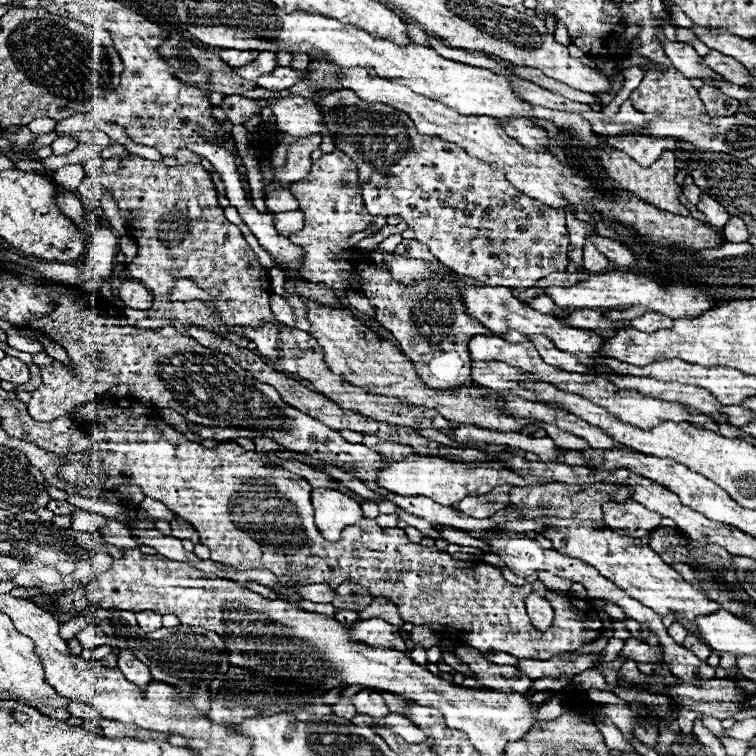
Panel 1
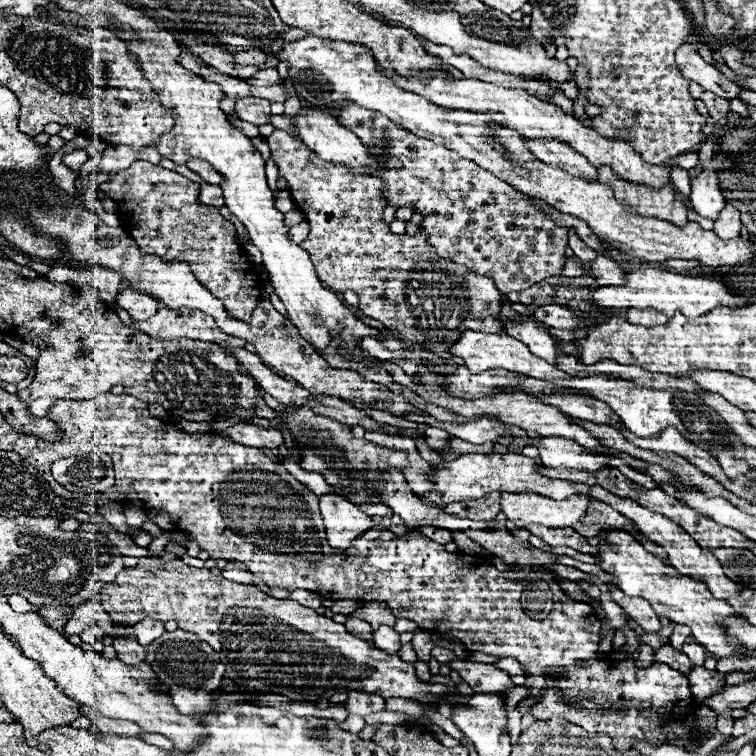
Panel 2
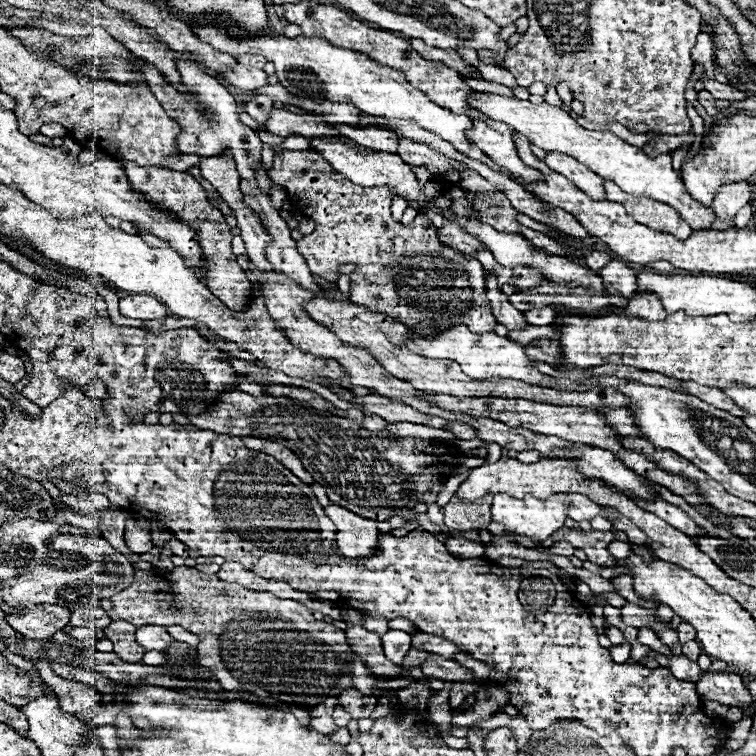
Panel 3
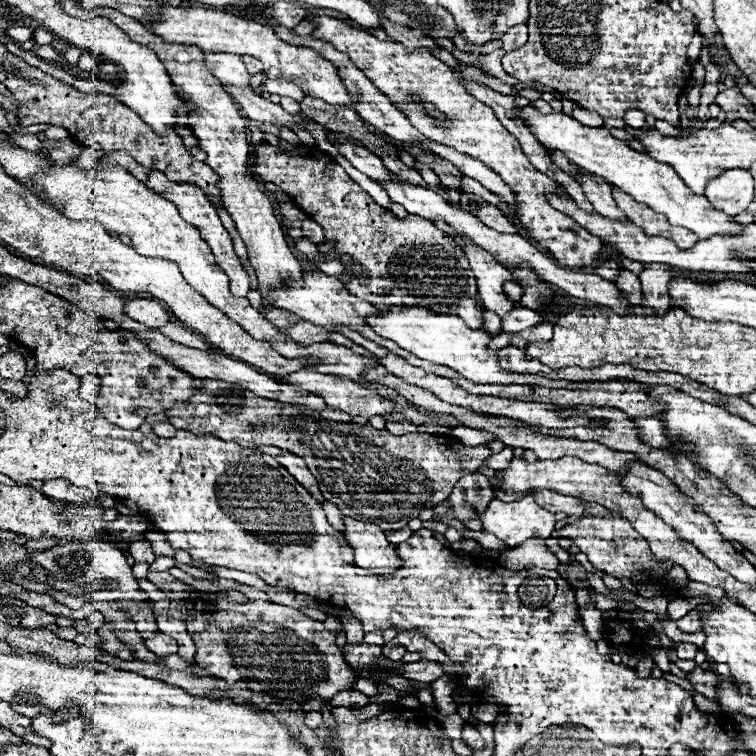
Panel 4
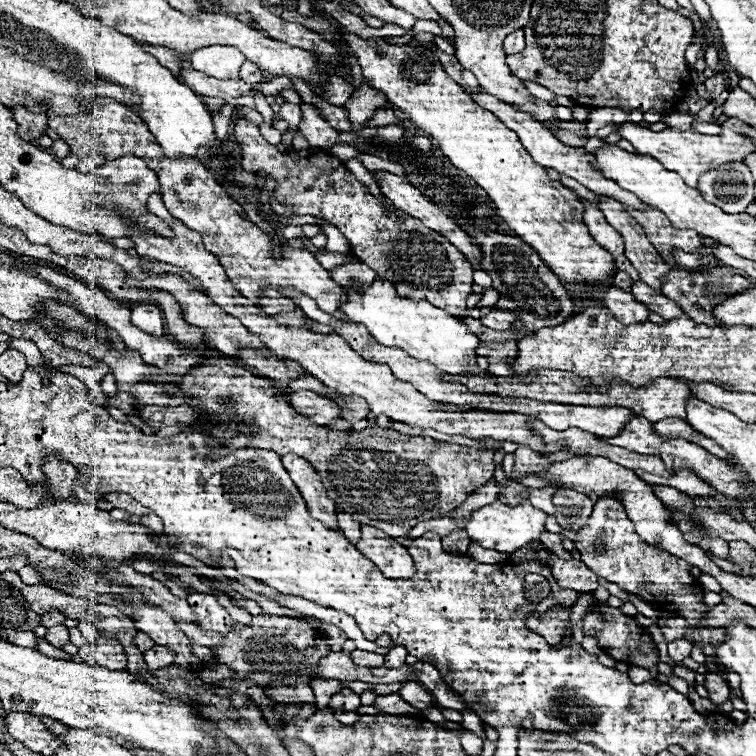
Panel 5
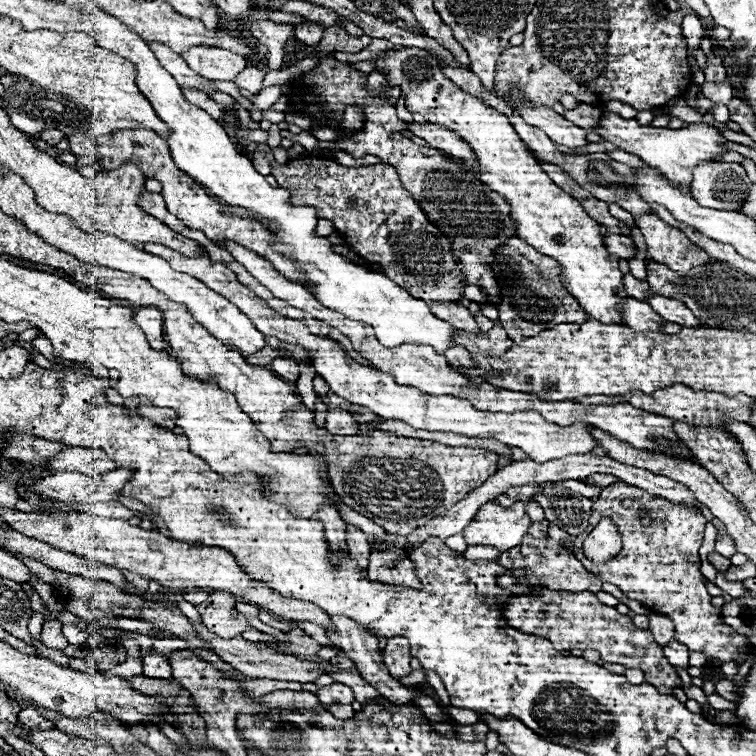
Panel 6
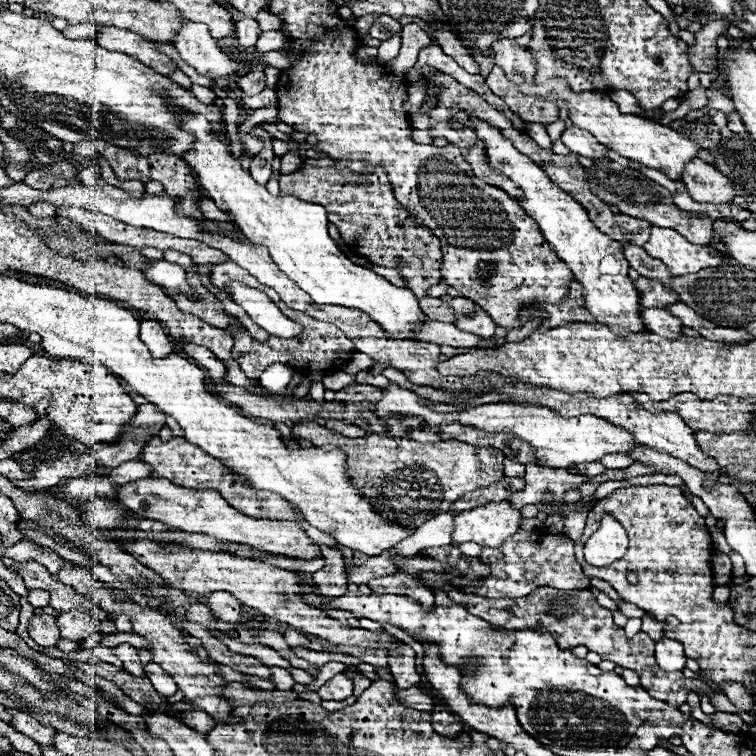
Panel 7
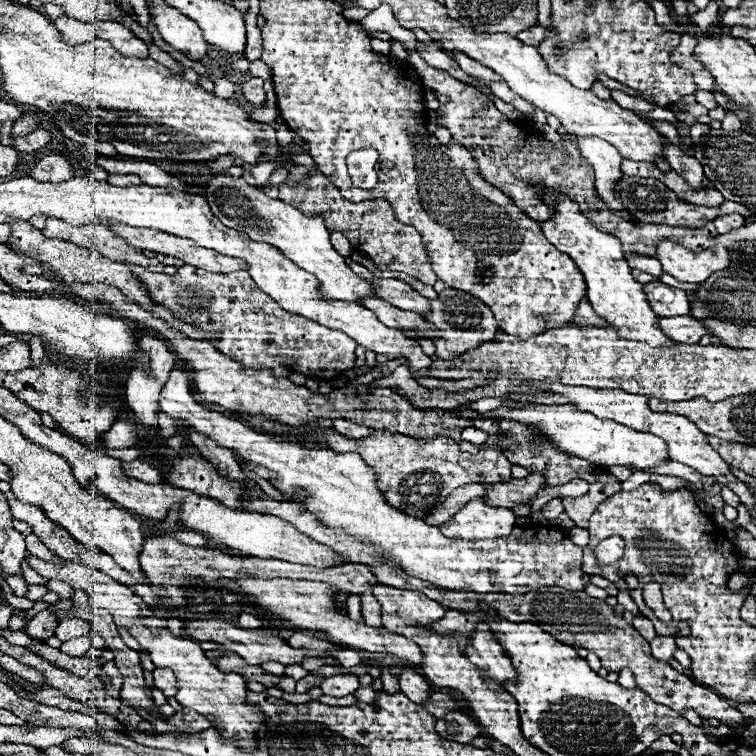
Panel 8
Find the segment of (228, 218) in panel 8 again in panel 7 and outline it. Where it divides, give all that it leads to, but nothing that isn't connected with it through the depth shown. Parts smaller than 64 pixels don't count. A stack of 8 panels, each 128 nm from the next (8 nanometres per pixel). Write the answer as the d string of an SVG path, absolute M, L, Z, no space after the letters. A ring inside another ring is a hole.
M184 116L182 128L196 136L194 150L184 152L182 158L196 170L208 196L222 212L232 216L232 222L250 242L268 246L270 256L280 270L308 292L316 304L358 308L372 316L372 320L376 320L388 334L398 338L414 336L412 328L426 320L418 308L418 298L408 288L398 288L372 270L350 262L328 236L328 220L322 206L302 202L294 196L272 196L262 184L254 182L246 170L242 170L228 146L210 134L210 122L204 116Z

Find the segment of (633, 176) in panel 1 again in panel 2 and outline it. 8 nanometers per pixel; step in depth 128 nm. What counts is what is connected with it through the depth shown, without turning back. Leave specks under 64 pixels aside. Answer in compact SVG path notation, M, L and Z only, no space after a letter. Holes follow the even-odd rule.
M608 166L598 168L598 180L602 184L612 186L612 190L616 192L616 198L624 206L628 206L632 214L656 216L658 220L668 220L670 224L676 224L680 228L688 222L688 210L684 208L682 202L674 198L674 192L670 186L656 190L650 186L630 184L620 180Z

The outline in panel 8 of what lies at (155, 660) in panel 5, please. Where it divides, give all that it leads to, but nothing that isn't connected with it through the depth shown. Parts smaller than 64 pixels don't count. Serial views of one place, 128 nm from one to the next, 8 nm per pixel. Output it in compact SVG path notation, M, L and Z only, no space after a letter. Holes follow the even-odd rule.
M156 668L156 670L152 672L152 676L154 676L154 686L156 686L158 690L162 690L166 698L176 696L178 684L176 684L176 676L174 676L172 670L168 670L168 668Z

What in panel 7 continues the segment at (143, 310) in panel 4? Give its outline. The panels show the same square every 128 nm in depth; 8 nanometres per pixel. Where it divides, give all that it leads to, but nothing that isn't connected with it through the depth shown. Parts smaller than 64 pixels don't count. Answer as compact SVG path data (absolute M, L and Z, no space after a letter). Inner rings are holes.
M144 320L142 326L140 326L140 340L148 346L148 350L152 352L152 356L170 356L174 352L168 336L166 336L166 330L162 326L162 322L156 322L156 320Z

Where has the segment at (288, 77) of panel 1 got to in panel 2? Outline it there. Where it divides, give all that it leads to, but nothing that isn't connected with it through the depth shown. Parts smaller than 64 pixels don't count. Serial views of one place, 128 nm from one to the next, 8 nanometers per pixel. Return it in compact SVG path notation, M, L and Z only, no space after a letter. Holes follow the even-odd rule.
M262 68L260 72L256 72L256 76L252 76L250 80L252 86L274 86L274 84L282 84L282 80L278 78L278 70L276 68Z

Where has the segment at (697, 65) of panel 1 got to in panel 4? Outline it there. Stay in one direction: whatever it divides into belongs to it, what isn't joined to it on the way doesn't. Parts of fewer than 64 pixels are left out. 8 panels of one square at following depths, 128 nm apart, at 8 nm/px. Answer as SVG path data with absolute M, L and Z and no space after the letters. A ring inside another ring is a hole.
M728 88L728 90L720 92L716 96L716 104L724 112L740 112L738 118L742 118L742 120L752 120L752 116L754 116L752 102L738 88Z

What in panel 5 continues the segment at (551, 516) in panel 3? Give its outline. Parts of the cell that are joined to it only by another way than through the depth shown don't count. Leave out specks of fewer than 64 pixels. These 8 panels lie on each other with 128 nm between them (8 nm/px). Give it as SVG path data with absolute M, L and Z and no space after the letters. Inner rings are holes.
M496 500L494 504L488 504L472 514L472 520L468 520L466 532L470 540L478 542L482 548L492 548L492 550L510 554L516 548L522 548L524 544L538 540L540 532L544 530L544 520L546 520L546 514L534 508L528 500L522 500L518 506L506 506Z

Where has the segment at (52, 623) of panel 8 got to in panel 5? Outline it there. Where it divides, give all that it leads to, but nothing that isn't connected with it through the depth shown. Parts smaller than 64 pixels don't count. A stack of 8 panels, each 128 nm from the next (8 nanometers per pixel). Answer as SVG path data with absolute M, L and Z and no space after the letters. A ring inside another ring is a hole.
M62 624L52 626L52 628L48 628L48 634L44 638L56 648L64 648L64 644L68 644L68 628Z

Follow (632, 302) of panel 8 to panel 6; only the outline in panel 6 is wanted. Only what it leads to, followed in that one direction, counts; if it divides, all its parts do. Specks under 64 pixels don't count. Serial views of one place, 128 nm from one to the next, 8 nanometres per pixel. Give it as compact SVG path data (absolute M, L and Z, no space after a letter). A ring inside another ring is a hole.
M388 50L374 58L374 62L378 70L386 72L388 84L402 86L410 112L422 114L430 124L440 124L458 132L472 146L480 164L480 180L504 196L512 206L518 238L560 262L564 268L562 282L580 302L580 306L592 318L604 324L624 324L622 302L628 298L622 284L624 274L618 268L618 258L610 256L604 248L600 224L584 212L578 200L574 200L548 178L534 156L528 154L514 128L508 124L508 118L500 116L500 112L488 108L474 96L460 92L460 88L456 88L456 84L452 84L452 80L442 74L436 58L426 50Z

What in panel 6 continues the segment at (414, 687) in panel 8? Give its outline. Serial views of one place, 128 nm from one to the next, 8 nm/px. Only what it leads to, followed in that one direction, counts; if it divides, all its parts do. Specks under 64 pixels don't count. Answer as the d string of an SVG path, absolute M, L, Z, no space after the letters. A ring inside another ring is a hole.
M402 636L388 638L382 654L384 654L384 664L388 666L388 670L394 678L404 678L410 674L412 654L410 654L410 642L406 638L402 638Z

